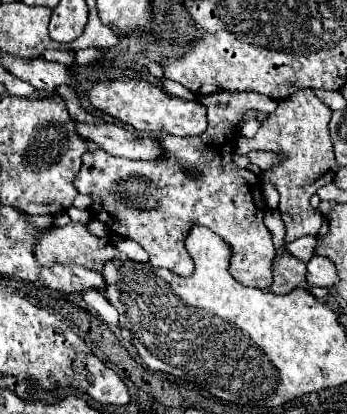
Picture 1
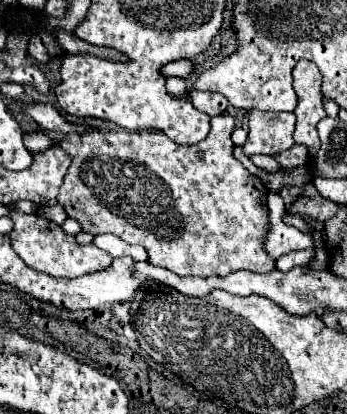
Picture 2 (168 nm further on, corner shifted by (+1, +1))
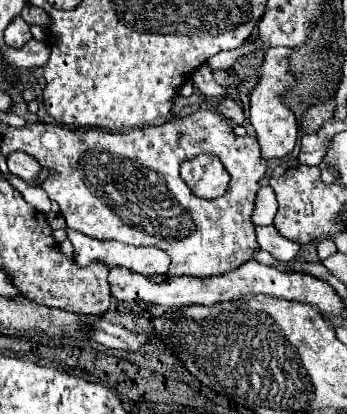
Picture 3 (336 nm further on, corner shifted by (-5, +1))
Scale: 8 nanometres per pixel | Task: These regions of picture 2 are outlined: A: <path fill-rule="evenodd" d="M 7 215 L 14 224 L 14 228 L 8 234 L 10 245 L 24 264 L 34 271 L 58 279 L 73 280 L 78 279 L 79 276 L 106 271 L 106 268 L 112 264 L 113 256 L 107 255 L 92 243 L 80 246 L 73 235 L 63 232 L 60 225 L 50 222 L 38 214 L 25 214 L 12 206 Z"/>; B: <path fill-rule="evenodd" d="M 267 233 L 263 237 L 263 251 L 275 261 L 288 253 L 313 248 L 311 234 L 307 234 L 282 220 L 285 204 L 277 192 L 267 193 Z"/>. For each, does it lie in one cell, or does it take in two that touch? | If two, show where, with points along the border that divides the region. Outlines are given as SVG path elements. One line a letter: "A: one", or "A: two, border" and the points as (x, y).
A: one
B: one

